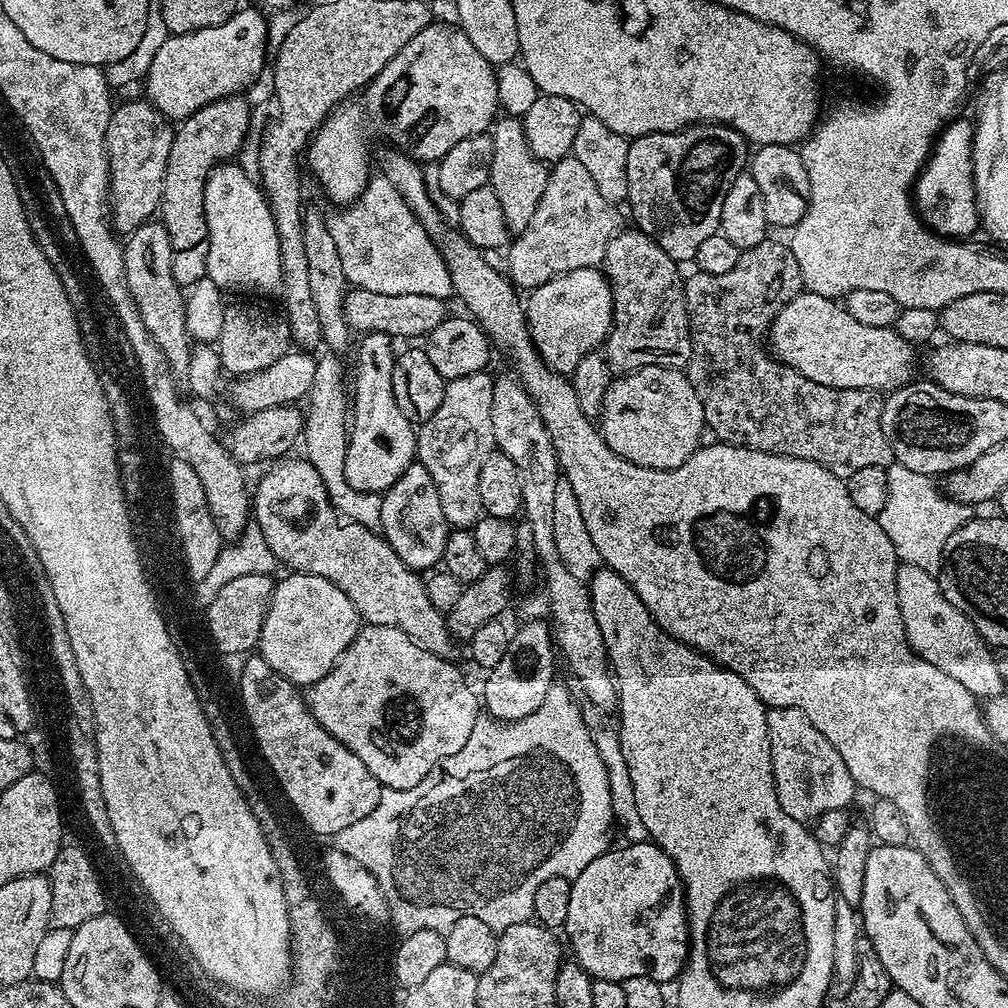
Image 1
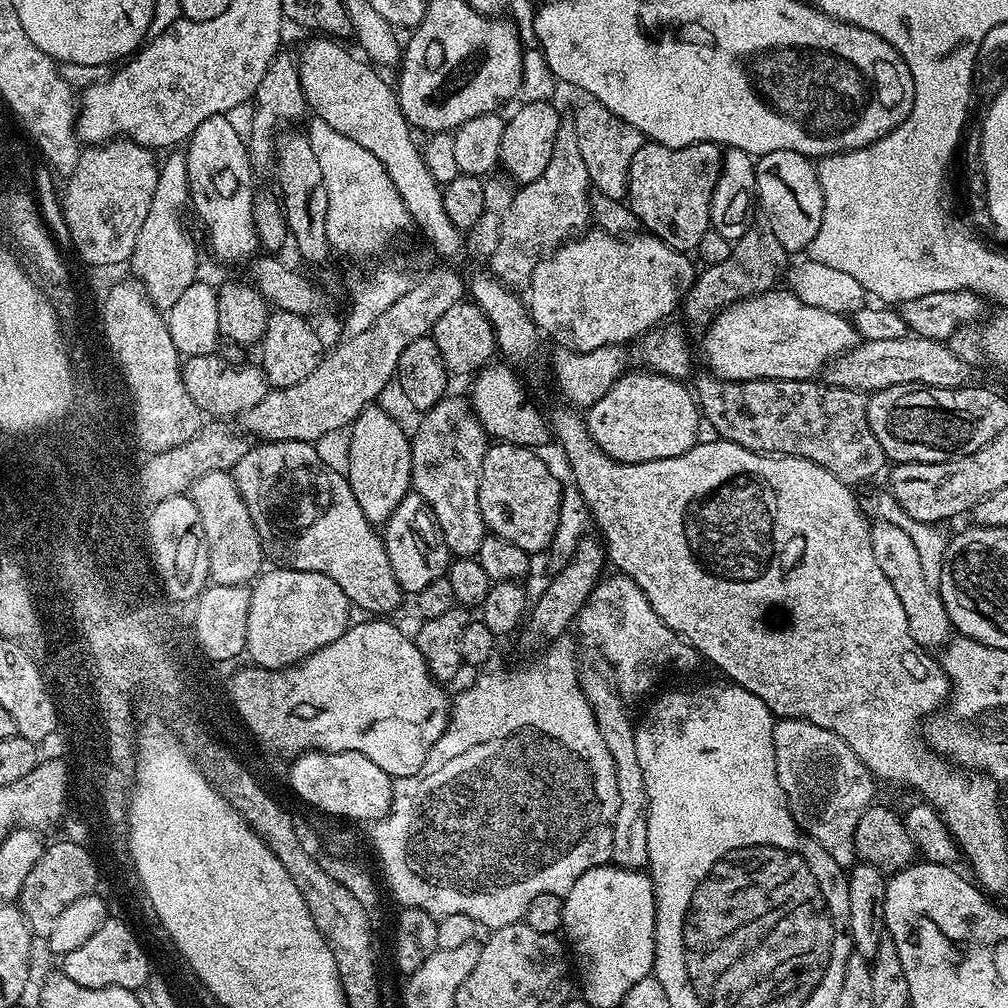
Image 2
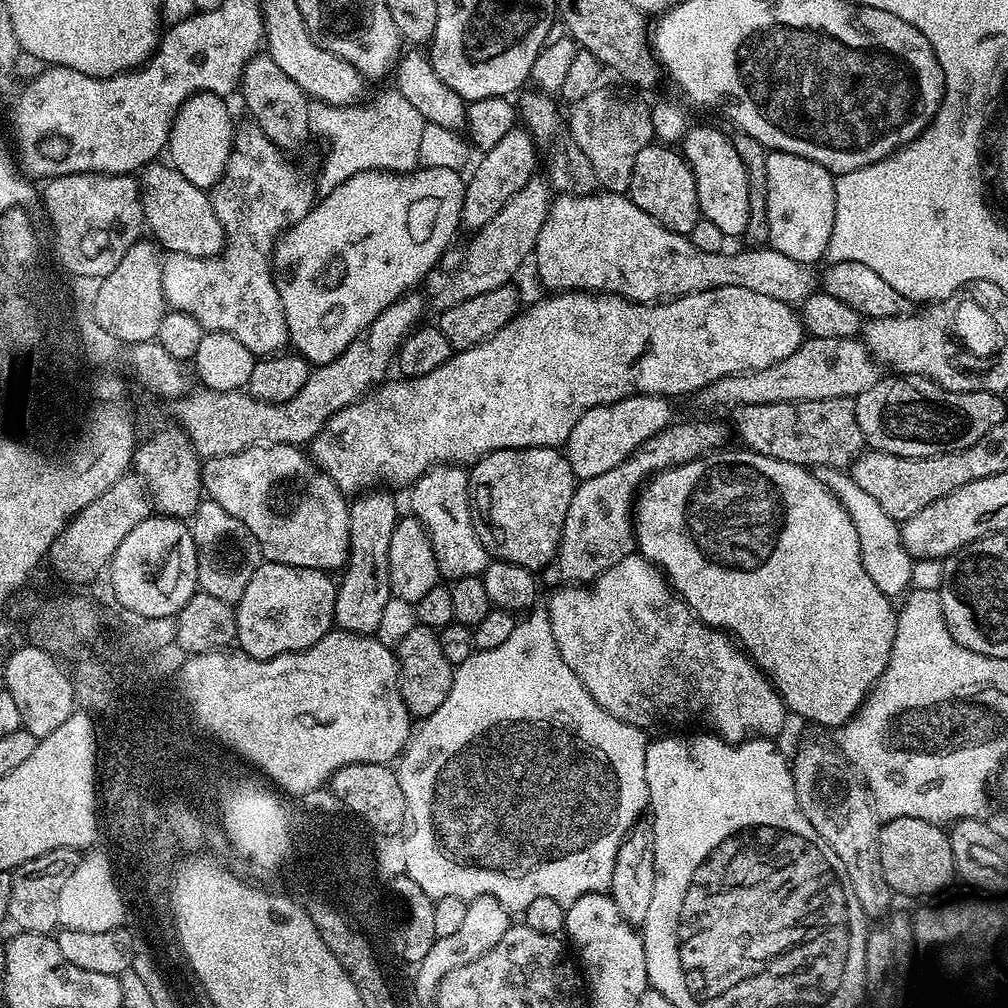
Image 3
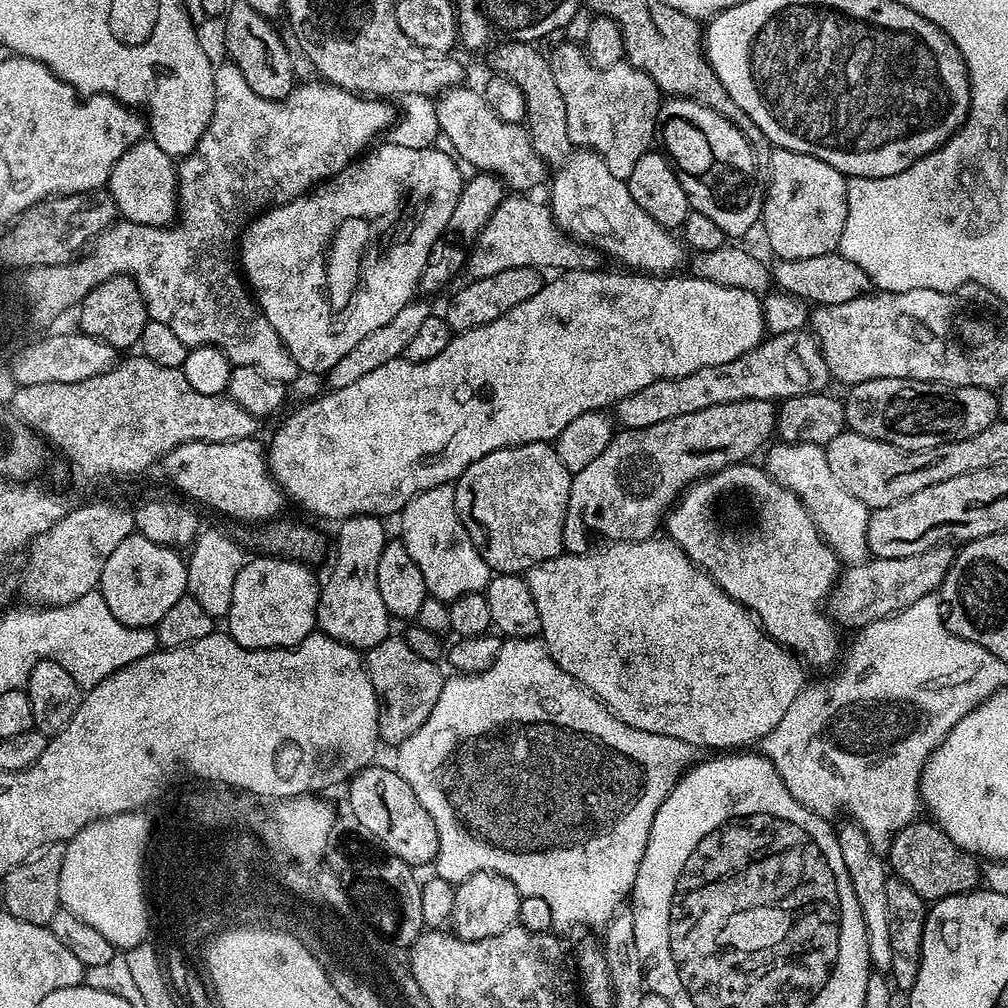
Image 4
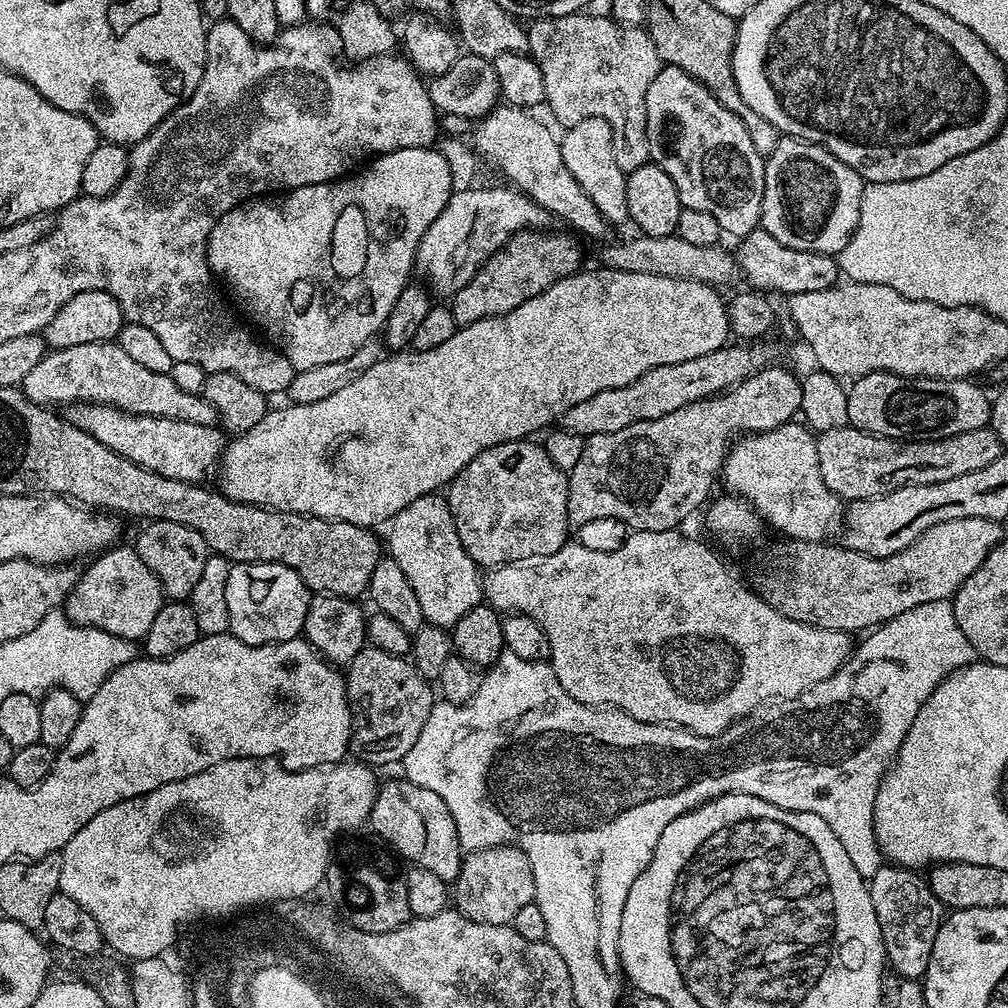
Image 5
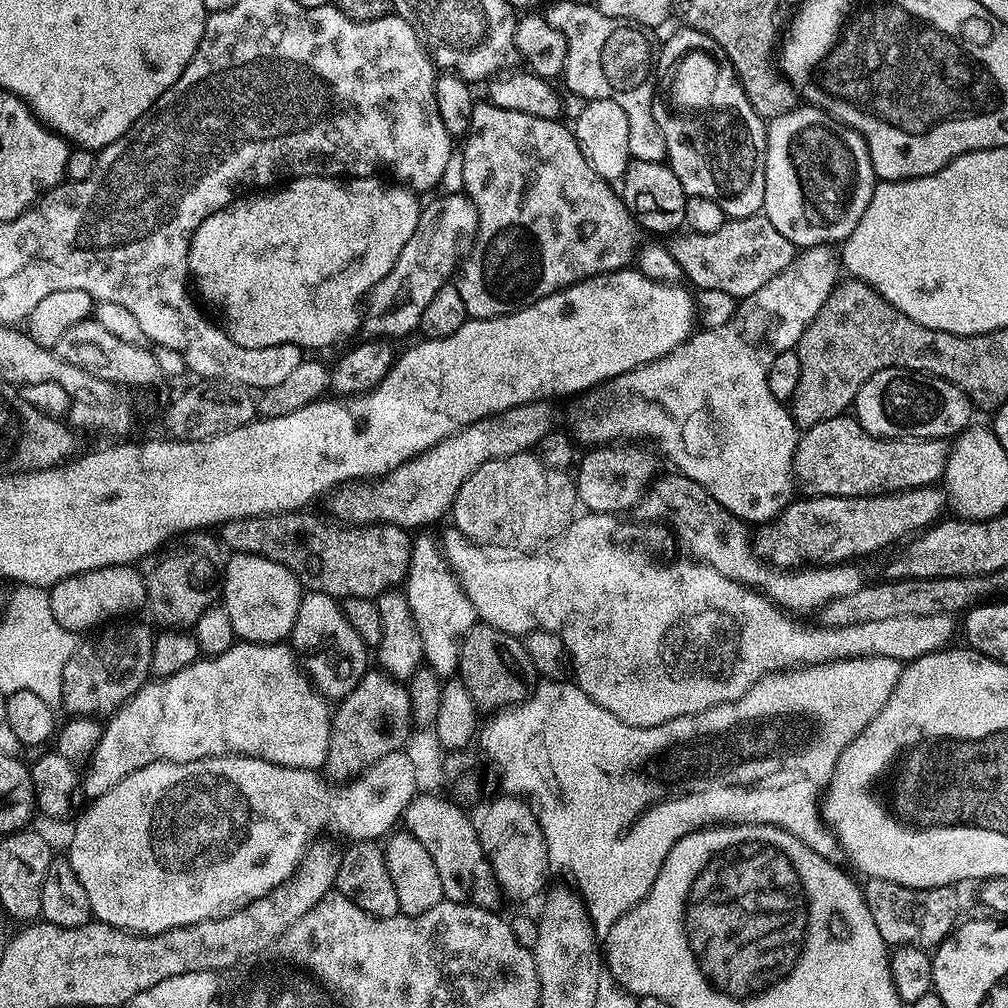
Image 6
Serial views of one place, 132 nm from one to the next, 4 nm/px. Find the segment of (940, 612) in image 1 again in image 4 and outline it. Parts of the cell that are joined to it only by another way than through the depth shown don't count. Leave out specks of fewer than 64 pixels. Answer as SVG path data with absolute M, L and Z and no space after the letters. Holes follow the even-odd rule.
M783 442L774 444L767 449L769 452L766 471L803 502L810 518L820 531L820 537L831 546L841 565L863 564L870 556L868 551L870 509L862 502L858 502L858 498L854 498L850 490L845 490L838 482L838 478L834 478L821 445Z

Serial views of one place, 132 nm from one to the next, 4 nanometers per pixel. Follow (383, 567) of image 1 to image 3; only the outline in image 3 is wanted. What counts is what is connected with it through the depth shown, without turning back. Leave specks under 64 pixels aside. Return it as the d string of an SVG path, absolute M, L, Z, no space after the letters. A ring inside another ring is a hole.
M267 444L257 448L247 448L238 454L205 459L202 464L202 488L209 499L218 502L228 514L234 514L234 518L238 518L238 522L242 522L242 526L246 526L246 530L250 530L250 534L254 534L254 538L260 547L260 555L267 563L298 566L299 568L318 568L321 572L327 573L331 573L332 568L343 569L344 565L348 563L348 543L350 542L349 497L340 491L340 487L321 468L316 466L315 460L310 458L309 453L303 447L294 444Z

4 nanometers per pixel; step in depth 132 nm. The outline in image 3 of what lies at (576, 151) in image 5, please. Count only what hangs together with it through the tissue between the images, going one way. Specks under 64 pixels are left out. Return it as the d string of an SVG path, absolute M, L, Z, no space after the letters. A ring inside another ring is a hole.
M597 190L590 196L566 196L557 195L553 199L552 205L548 207L546 214L546 222L542 222L542 230L536 239L536 247L534 249L534 261L536 260L536 272L540 275L542 283L548 287L553 293L558 292L595 292L597 294L607 294L609 296L621 296L627 300L632 300L635 304L654 304L657 302L667 302L675 300L691 292L705 292L711 288L721 288L722 286L742 286L746 290L755 290L757 294L767 294L769 298L778 298L778 302L786 302L793 306L799 305L818 288L818 276L812 273L813 269L809 265L802 262L794 262L794 258L786 258L786 254L782 254L777 248L771 246L752 246L747 249L749 252L736 252L733 256L728 256L727 251L718 254L706 254L702 250L698 250L698 246L694 246L694 242L685 233L675 232L674 230L666 230L666 226L662 226L662 222L658 222L654 218L650 218L650 214L646 214L646 210L642 210L627 195L618 192L609 192L607 190Z

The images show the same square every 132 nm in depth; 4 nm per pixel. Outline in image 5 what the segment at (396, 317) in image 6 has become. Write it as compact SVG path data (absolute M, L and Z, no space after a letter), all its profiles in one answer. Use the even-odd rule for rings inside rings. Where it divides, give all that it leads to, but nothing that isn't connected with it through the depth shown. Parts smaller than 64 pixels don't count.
M511 186L503 187L484 188L481 192L476 192L475 187L453 191L442 213L438 214L438 218L434 218L434 222L422 236L416 251L414 268L418 274L420 272L428 278L427 283L437 297L438 295L445 296L445 298L454 296L457 290L461 289L480 268L483 268L488 258L512 237L512 233L544 230L549 227L550 214L541 204L534 203L529 196L524 195L523 192L517 192Z

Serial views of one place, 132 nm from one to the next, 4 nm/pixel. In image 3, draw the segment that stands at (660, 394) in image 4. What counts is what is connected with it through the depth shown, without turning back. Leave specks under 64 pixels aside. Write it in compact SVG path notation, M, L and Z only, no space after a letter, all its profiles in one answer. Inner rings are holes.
M840 337L805 339L790 358L766 366L757 372L739 372L737 376L718 378L707 384L698 399L704 404L795 404L798 400L855 398L882 379L881 365L868 353L863 339Z

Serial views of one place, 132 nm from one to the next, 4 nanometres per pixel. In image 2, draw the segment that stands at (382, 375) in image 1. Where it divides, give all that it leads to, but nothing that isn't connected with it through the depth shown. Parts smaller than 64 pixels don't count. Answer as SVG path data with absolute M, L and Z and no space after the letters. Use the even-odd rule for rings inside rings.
M370 406L358 414L358 418L350 426L352 437L348 440L348 468L346 475L350 490L354 490L354 498L358 498L358 506L362 506L362 514L374 526L383 526L394 514L398 502L412 488L412 442L409 433L404 433L404 428L398 421L381 406Z

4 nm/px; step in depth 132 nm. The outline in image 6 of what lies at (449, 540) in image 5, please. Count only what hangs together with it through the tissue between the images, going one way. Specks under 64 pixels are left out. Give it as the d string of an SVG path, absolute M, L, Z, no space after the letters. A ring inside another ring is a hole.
M419 536L412 542L412 557L402 591L410 602L418 634L422 634L427 667L441 678L452 678L457 675L460 666L460 644L465 634L476 627L478 617L470 598L442 555L441 541L437 537L435 540L432 536Z

